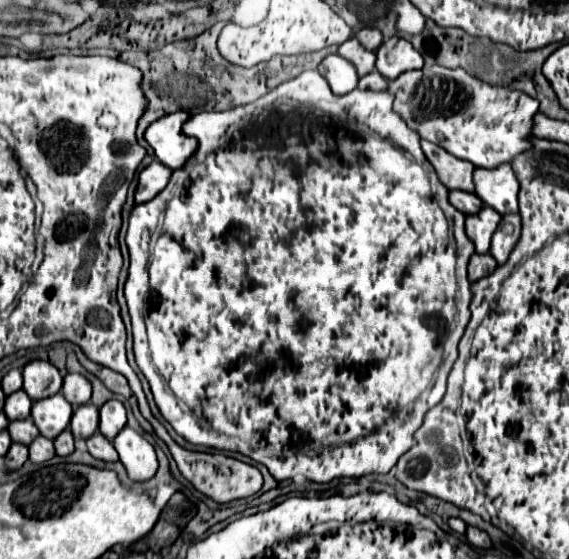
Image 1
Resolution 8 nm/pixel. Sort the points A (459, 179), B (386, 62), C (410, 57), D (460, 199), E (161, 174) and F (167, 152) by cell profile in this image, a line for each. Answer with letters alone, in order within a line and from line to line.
A
B C
D
E
F

